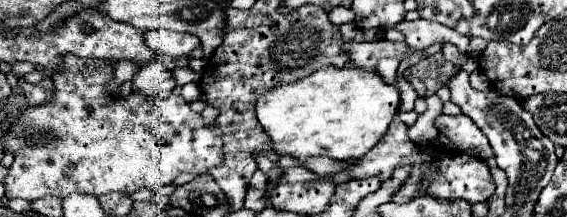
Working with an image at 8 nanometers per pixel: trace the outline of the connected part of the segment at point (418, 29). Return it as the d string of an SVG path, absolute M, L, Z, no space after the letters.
M417 19L417 21L401 21L397 25L397 29L403 31L405 35L405 43L411 45L413 49L425 49L429 45L435 43L453 43L459 47L461 53L465 53L469 49L469 37L455 33L455 29L429 21L429 19Z

